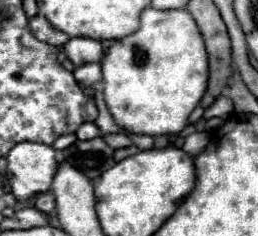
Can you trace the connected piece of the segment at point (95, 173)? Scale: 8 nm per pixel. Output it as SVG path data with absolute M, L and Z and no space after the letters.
M93 138L85 142L77 140L73 148L65 150L65 154L67 154L67 162L77 166L93 182L115 164L113 148L109 148L103 138Z

